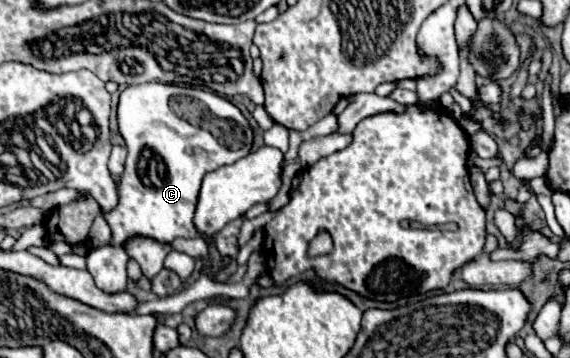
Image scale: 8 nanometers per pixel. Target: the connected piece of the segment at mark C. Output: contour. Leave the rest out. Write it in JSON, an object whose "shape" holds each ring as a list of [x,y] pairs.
{"shape":[[[147,82],[137,86],[127,86],[119,94],[117,106],[117,124],[119,134],[127,146],[127,162],[125,172],[119,182],[119,204],[115,210],[103,214],[113,230],[113,242],[123,246],[127,238],[141,234],[151,236],[159,242],[173,242],[177,236],[181,238],[197,238],[201,236],[193,226],[193,214],[197,206],[197,196],[201,188],[201,180],[207,172],[217,170],[219,166],[233,164],[239,158],[251,152],[253,132],[239,112],[227,98],[217,96],[215,92],[163,84],[163,82]]]}

